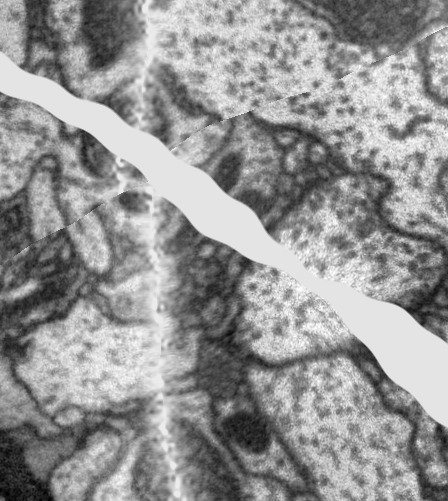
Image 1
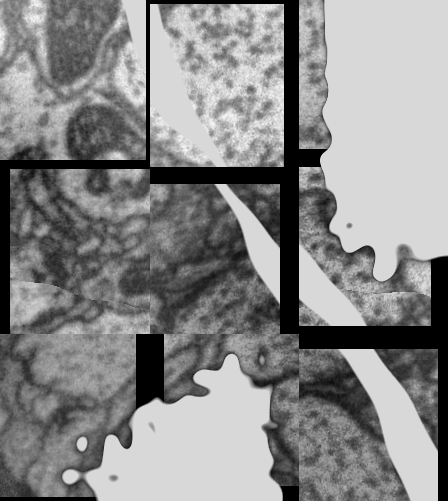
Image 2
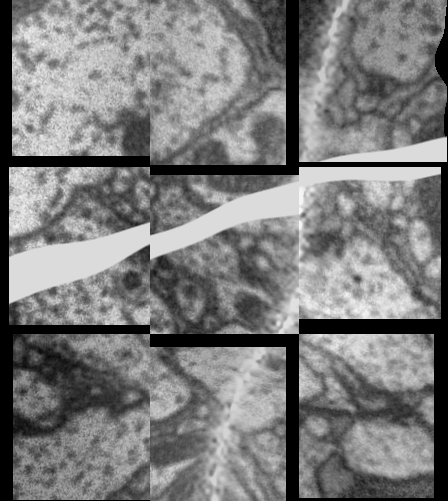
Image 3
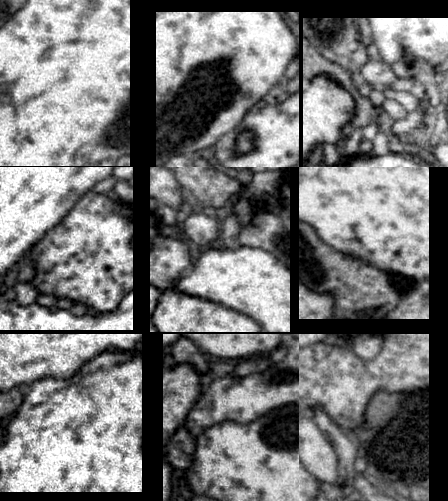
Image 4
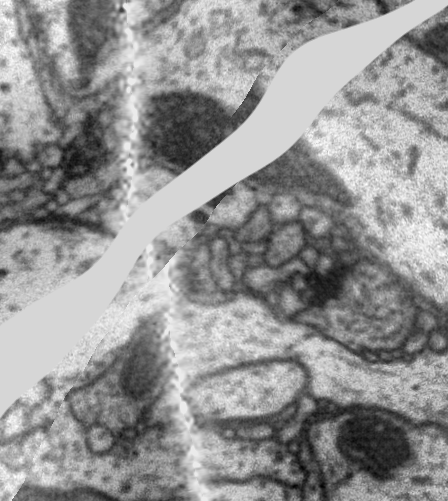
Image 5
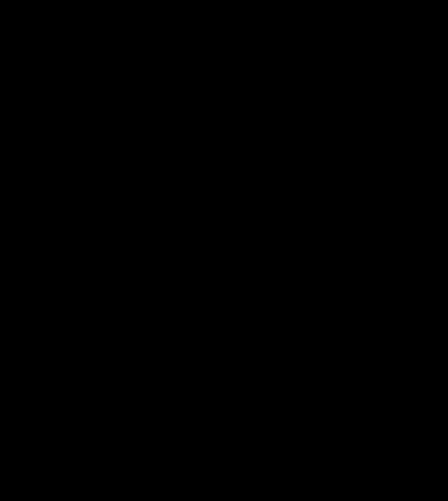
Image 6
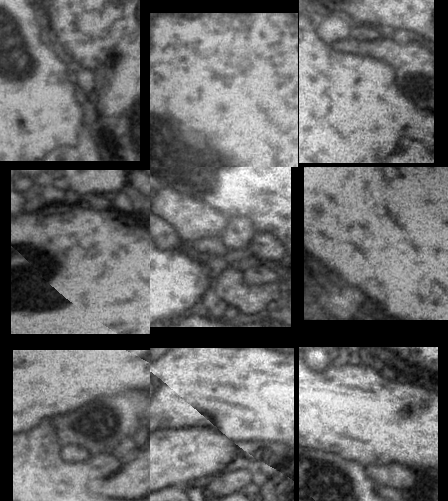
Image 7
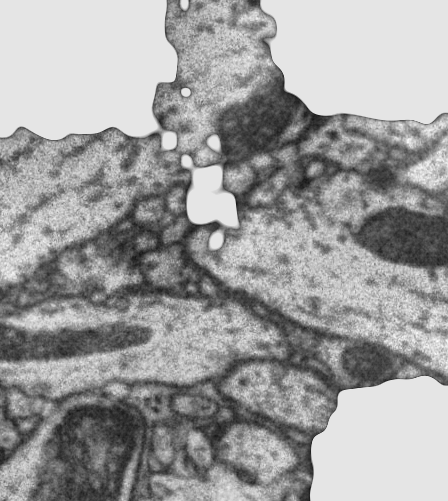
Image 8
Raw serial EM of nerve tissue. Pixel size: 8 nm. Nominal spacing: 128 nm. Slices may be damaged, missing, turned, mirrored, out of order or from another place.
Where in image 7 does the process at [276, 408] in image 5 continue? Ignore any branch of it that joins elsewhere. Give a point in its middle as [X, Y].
[168, 458]

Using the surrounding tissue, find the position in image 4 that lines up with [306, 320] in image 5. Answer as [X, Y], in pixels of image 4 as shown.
[158, 262]

